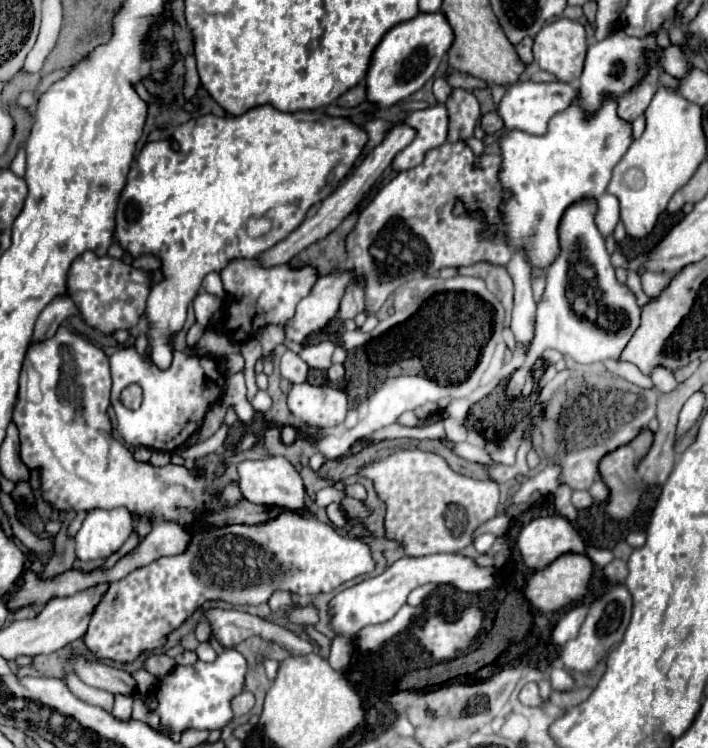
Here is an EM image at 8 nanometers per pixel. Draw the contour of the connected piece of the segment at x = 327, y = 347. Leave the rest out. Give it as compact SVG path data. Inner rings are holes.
M318 342L312 346L306 346L304 350L298 352L298 356L310 366L310 368L318 368L318 370L328 370L332 366L330 358L334 352L334 344L332 342Z

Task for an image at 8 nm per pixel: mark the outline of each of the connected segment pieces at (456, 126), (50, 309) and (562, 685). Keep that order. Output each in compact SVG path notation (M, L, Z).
M452 88L452 94L446 100L446 108L450 116L448 142L468 140L474 132L476 122L480 120L480 106L476 96L470 90Z
M56 296L38 316L36 326L34 326L34 336L32 342L38 340L46 340L52 338L54 332L58 330L60 322L68 316L80 316L80 312L76 312L76 306L72 304L72 300L68 300L68 296Z
M554 668L550 672L550 682L552 682L554 690L570 690L574 686L570 674L566 670L562 670L562 668Z

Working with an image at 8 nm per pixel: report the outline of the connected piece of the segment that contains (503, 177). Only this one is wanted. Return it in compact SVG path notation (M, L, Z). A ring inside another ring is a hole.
M604 96L602 106L594 114L586 114L580 108L578 98L574 98L574 102L566 110L562 110L550 118L548 132L544 136L532 136L522 130L506 130L498 140L500 150L502 150L502 164L500 164L498 180L500 180L500 186L510 192L510 196L506 200L502 200L498 206L500 222L488 224L482 230L482 236L488 240L492 240L494 236L500 236L504 240L504 244L512 246L514 250L526 252L526 262L532 268L546 270L560 254L558 226L560 226L564 212L568 210L568 206L590 198L590 200L596 200L596 204L598 204L594 222L596 222L600 234L604 238L608 238L614 232L618 218L620 218L618 216L618 198L608 192L608 182L612 178L614 166L620 162L620 158L626 154L628 146L632 144L632 124L622 120L618 116L616 108L618 108L618 102L612 96Z

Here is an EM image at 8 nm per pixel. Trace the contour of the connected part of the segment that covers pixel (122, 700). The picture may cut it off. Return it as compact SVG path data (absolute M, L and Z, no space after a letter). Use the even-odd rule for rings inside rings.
M114 694L114 716L118 718L128 718L132 714L132 698L126 694Z

